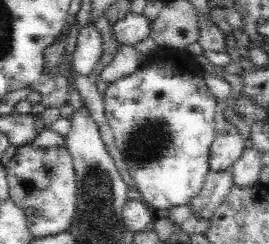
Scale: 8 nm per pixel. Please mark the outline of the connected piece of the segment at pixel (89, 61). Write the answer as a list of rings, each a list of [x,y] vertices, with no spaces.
[[[86,26],[78,36],[71,67],[76,74],[90,75],[102,55],[102,40],[95,26]]]

